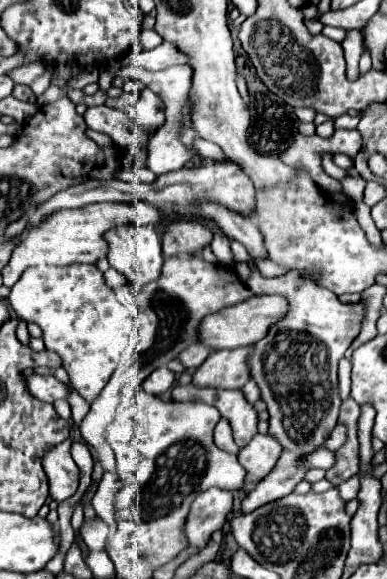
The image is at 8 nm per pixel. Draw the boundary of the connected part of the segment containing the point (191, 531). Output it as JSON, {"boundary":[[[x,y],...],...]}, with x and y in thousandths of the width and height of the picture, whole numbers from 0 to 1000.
{"boundary":[[[535,845],[525,848],[488,879],[488,896],[478,896],[478,931],[488,945],[530,948],[545,924],[581,907],[581,893],[602,876],[597,848]]]}

